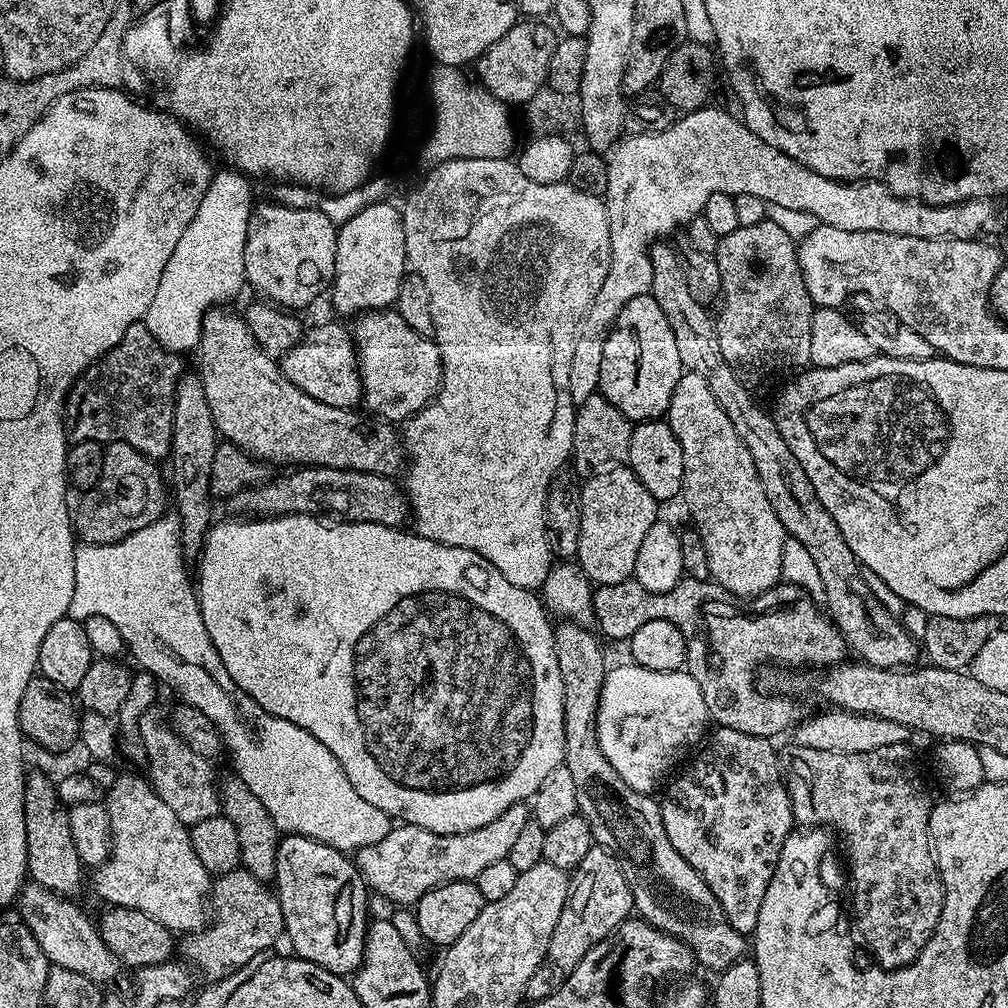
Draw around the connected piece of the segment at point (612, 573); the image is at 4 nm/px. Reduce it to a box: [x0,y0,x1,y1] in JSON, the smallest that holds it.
[575,466,658,585]

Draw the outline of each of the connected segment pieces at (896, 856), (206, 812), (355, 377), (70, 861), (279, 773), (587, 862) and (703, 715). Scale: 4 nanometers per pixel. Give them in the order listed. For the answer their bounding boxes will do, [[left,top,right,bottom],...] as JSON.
[[786,743,944,965],[141,722,221,826],[282,324,362,408],[24,772,86,897],[68,514,394,850],[527,846,633,1001],[596,662,710,794]]

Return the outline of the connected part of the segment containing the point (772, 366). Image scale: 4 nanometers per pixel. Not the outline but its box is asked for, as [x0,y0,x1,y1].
[714,218,814,377]

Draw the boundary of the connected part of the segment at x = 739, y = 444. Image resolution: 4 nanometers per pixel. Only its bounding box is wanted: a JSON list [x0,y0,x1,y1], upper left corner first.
[666,371,786,598]

